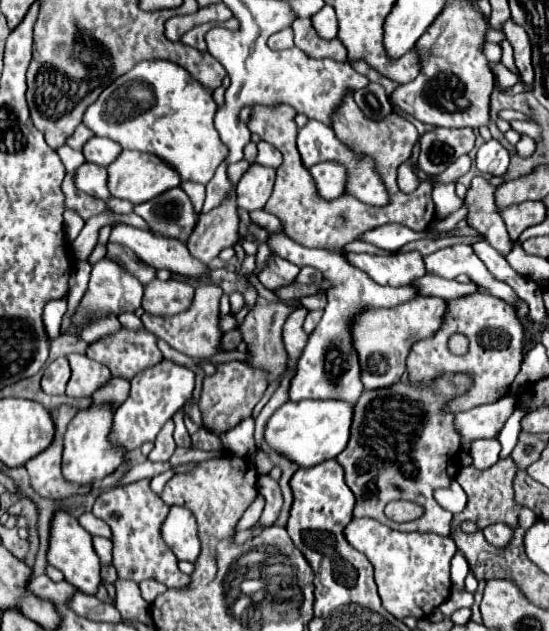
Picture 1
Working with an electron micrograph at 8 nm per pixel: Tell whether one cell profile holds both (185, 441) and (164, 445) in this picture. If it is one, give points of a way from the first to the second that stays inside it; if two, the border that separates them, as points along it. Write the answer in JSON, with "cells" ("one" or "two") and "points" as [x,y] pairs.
{"cells":"two","points":[[174,417],[175,429],[173,438],[177,443],[177,447]]}

